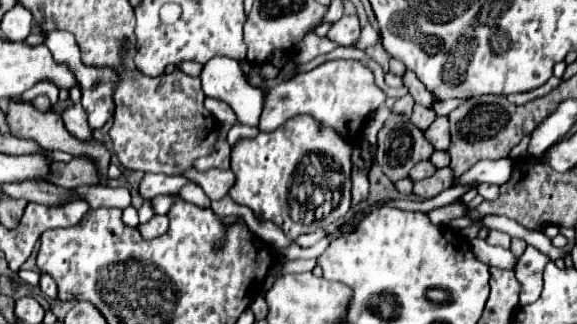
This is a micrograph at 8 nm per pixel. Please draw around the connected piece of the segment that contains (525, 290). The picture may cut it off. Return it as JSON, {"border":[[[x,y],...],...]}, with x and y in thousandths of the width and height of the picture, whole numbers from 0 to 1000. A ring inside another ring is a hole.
{"border":[[[913,762],[910,781],[899,793],[893,849],[896,867],[903,873],[903,910],[899,910],[899,941],[917,941],[934,923],[938,886],[941,886],[941,830],[951,812],[951,793],[931,775],[927,762]]]}

